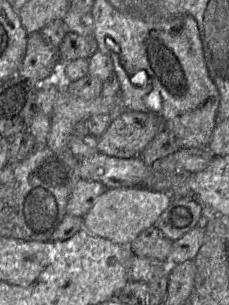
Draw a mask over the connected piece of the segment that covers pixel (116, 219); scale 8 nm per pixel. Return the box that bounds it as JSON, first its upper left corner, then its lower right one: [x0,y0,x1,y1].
[83,186,175,247]

